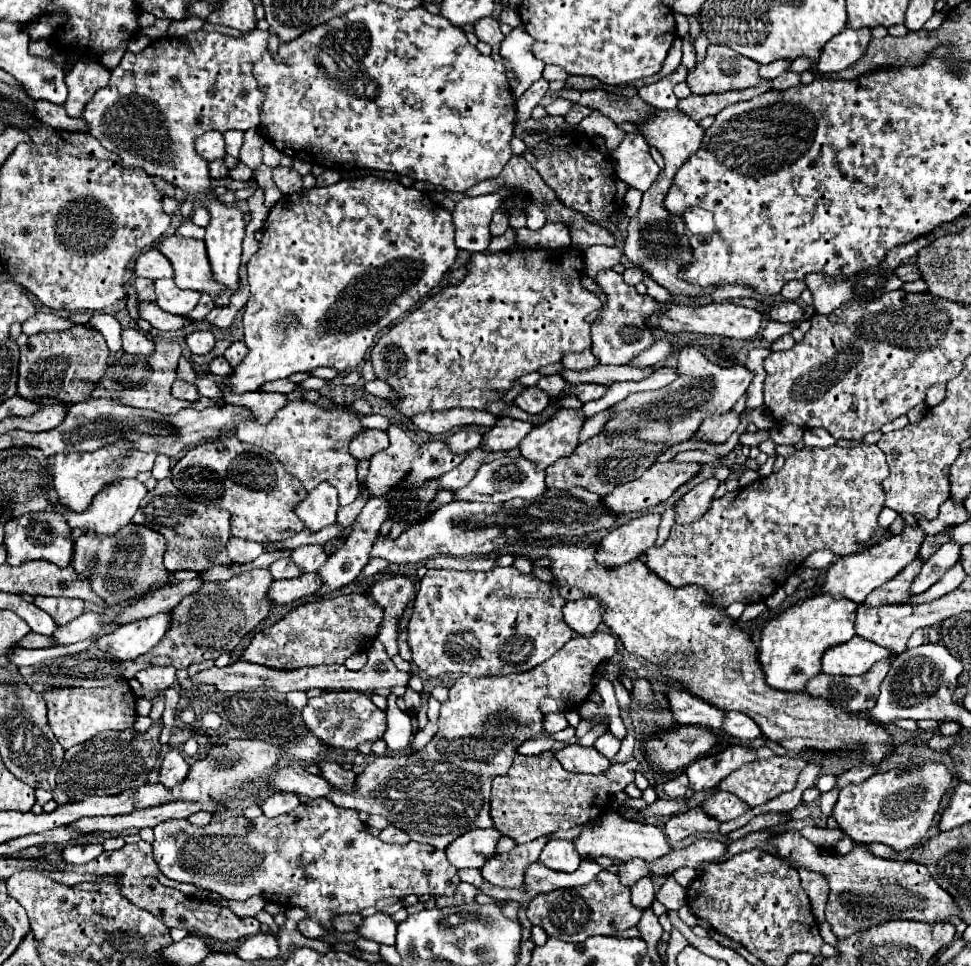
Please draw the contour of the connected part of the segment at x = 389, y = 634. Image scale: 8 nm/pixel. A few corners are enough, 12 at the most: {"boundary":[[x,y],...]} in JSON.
{"boundary":[[382,574],[368,594],[384,608],[378,640],[398,654],[400,618],[414,600],[408,576]]}

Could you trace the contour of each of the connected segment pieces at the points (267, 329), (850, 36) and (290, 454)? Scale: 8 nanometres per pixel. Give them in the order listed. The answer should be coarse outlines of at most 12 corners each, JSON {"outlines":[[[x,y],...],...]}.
{"outlines":[[[364,176],[280,198],[234,394],[330,366],[454,264],[452,214]],[[846,28],[824,46],[816,70],[840,72],[866,54],[872,34]],[[288,402],[272,422],[243,422],[243,442],[270,450],[306,490],[328,482],[338,504],[360,482],[346,406]]]}

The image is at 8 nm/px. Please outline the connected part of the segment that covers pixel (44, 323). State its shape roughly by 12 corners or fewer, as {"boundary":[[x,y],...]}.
{"boundary":[[38,312],[22,324],[24,334],[62,332],[74,324],[64,316]]}

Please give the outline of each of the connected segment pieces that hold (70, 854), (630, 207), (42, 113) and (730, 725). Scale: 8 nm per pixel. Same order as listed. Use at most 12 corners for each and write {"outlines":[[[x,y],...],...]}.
{"outlines":[[[100,844],[66,846],[62,858],[86,864],[102,854]],[[628,190],[624,198],[624,214],[632,218],[638,208],[642,194]],[[36,102],[34,114],[56,130],[84,132],[80,118],[70,118],[62,106]],[[726,712],[722,730],[748,744],[760,736],[742,712]]]}

